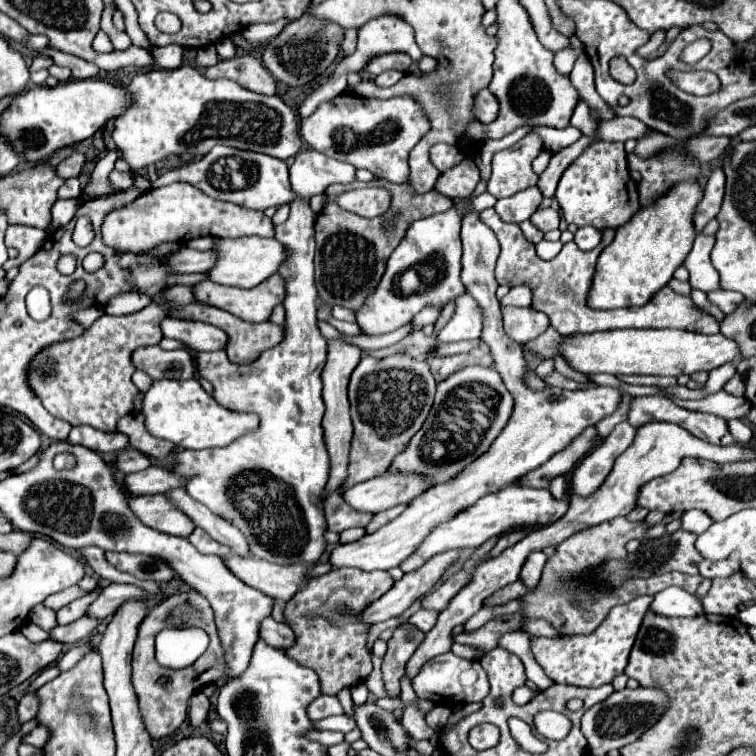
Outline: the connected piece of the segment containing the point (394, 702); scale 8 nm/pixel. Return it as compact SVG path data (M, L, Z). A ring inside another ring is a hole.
M380 698L380 700L376 700L376 704L380 706L380 708L384 708L384 710L406 710L406 706L404 706L404 702L400 700L400 698Z

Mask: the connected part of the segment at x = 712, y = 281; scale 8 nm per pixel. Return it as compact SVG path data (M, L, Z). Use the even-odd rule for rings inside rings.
M698 234L690 254L684 260L686 270L690 272L690 286L704 292L720 290L720 274L710 262L710 250L714 246L714 236Z

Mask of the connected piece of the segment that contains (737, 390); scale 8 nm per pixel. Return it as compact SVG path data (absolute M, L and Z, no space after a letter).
M737 373L734 375L723 387L723 389L735 396L743 396L745 393L746 385L744 377Z

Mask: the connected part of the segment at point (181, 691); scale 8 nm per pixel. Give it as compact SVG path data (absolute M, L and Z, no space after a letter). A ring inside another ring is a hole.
M190 590L190 594L186 594L186 592L174 594L152 606L152 610L148 612L148 616L144 618L144 622L138 630L138 640L136 640L134 656L132 656L132 686L138 694L138 708L140 708L142 720L146 722L146 730L152 740L170 736L186 720L188 698L196 692L196 688L200 690L206 684L212 684L214 680L218 680L224 672L222 664L224 664L224 658L222 658L222 648L220 648L220 640L218 640L218 632L216 632L216 624L214 624L214 614L212 614L212 608L206 598L202 598L198 592ZM182 604L188 604L190 608L194 608L194 614L198 614L198 618L202 618L202 622L198 622L198 626L208 632L210 646L194 662L194 666L188 666L186 670L166 670L164 666L158 666L158 662L156 662L154 638L166 626L166 618L170 618L170 610L174 610L174 606L182 606Z

